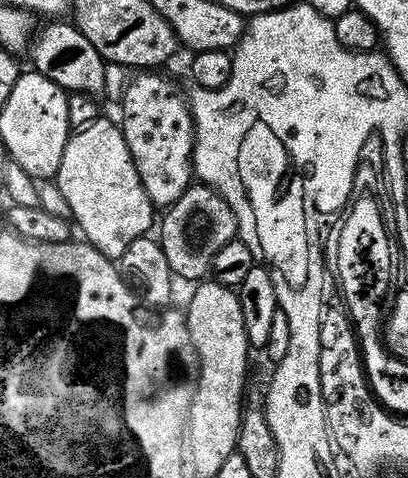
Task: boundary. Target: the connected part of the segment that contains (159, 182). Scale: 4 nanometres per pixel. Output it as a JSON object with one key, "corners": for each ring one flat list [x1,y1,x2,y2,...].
{"corners":[[141,71,124,85,124,98,119,105,124,117,119,117,118,123,150,202,157,209,167,210,193,183,192,148,196,144,196,131,187,99,182,92,180,96,174,81,158,73]]}

